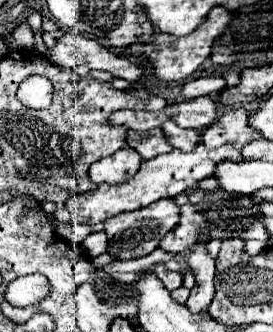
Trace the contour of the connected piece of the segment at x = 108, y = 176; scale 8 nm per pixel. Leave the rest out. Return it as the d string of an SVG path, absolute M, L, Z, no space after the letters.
M124 147L122 151L116 151L112 157L104 157L96 161L90 167L88 175L96 185L102 185L102 183L120 185L132 179L132 175L136 175L136 171L140 169L140 165L142 165L140 155L134 149Z

